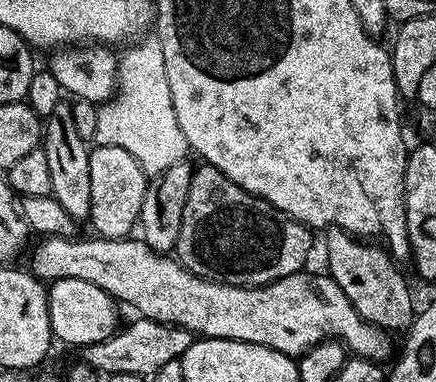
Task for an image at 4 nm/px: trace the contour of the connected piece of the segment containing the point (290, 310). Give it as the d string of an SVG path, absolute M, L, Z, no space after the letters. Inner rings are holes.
M43 236L30 257L29 272L43 283L53 283L60 279L84 279L84 283L99 285L104 292L114 298L115 302L123 306L131 305L136 311L135 314L153 321L180 325L202 337L256 343L295 359L325 341L341 341L353 356L365 357L367 361L375 363L385 362L385 357L390 353L390 341L386 338L389 336L358 314L356 307L348 303L348 295L340 291L338 284L329 275L322 274L321 277L318 273L303 271L293 273L280 281L273 281L271 285L257 287L221 285L218 281L205 281L203 277L198 277L192 271L185 269L181 261L150 249L141 239L78 240L74 237Z

